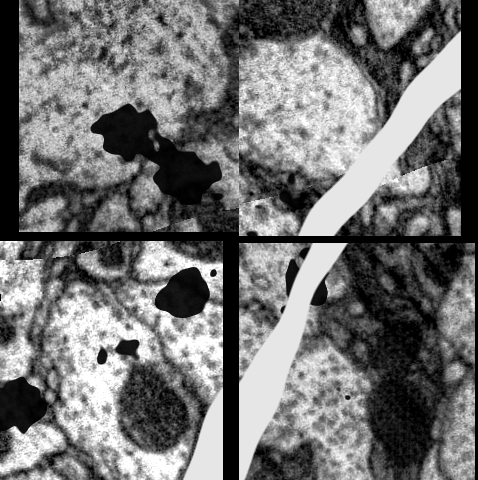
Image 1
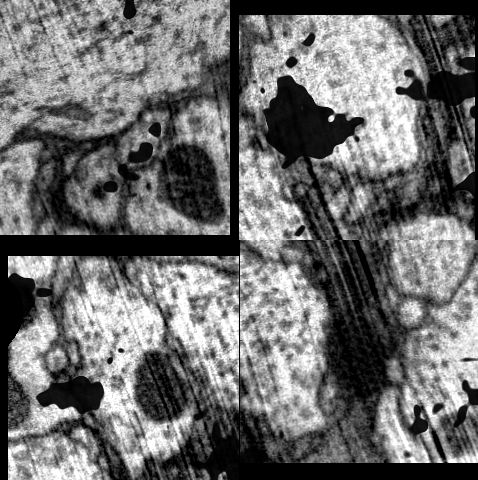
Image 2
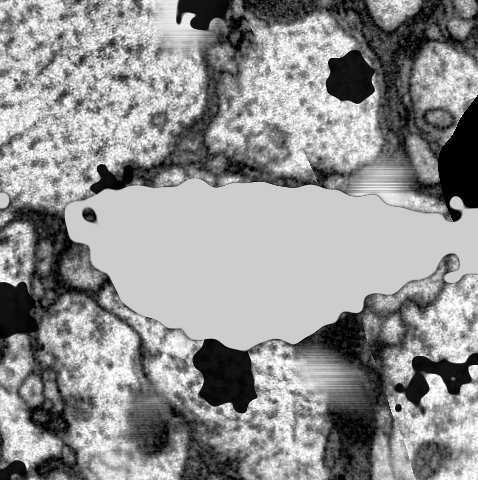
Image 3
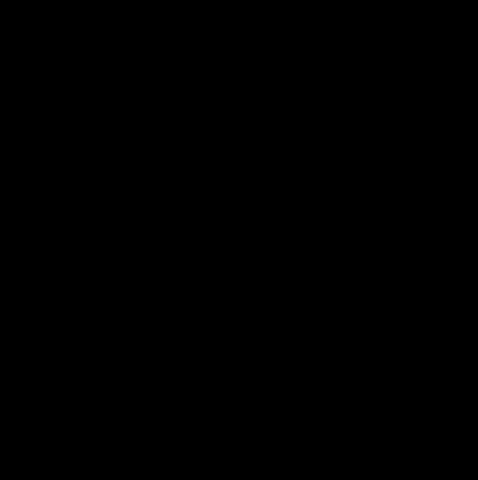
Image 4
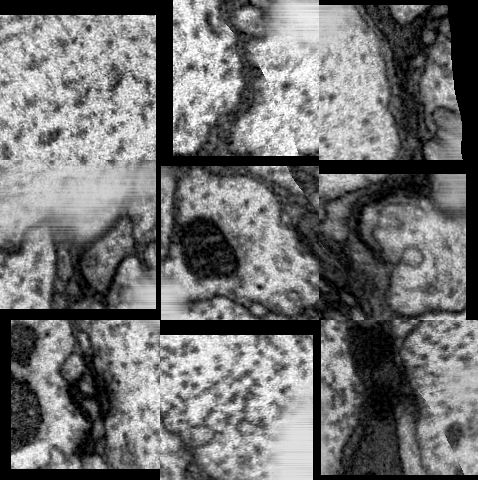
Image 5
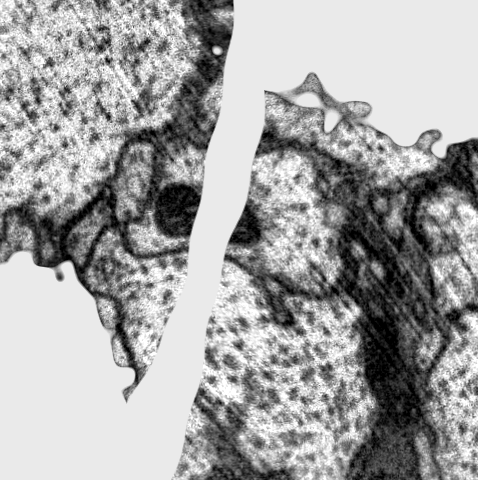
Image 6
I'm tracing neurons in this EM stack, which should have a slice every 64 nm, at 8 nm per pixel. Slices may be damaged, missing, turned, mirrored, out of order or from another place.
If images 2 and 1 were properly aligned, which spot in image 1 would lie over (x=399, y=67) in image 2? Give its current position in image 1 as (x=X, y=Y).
(x=356, y=90)

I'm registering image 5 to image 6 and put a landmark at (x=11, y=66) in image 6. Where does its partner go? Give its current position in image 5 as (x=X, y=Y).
(x=11, y=120)

